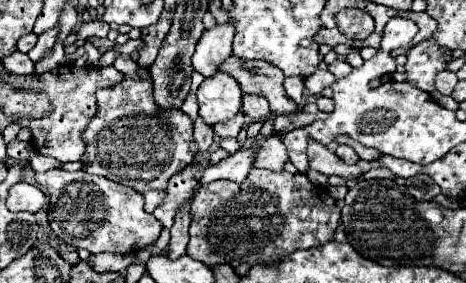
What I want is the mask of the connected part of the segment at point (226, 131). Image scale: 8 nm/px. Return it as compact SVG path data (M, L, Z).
M242 112L236 118L232 118L224 124L216 124L214 126L214 142L218 144L222 138L236 138L238 132L242 130L242 124L244 124L244 114Z

